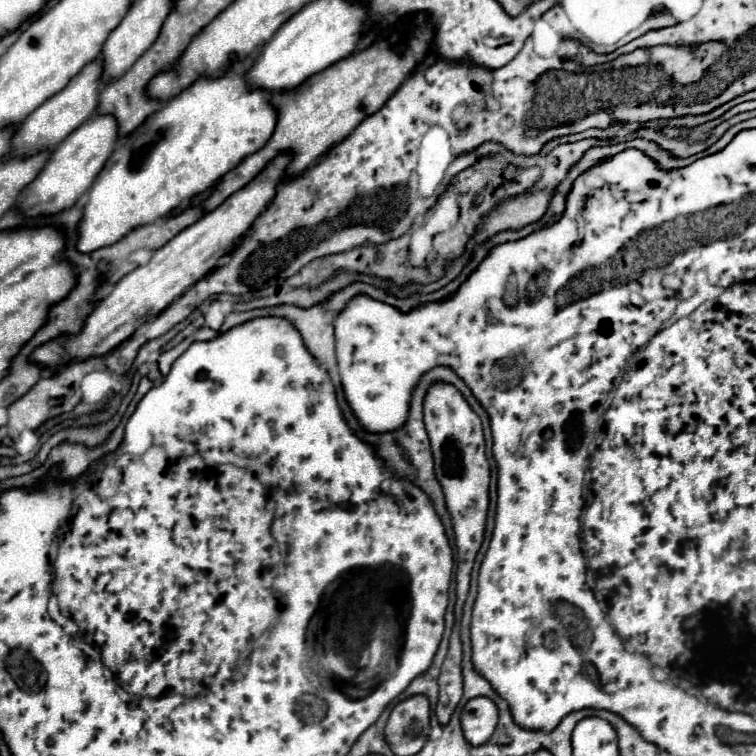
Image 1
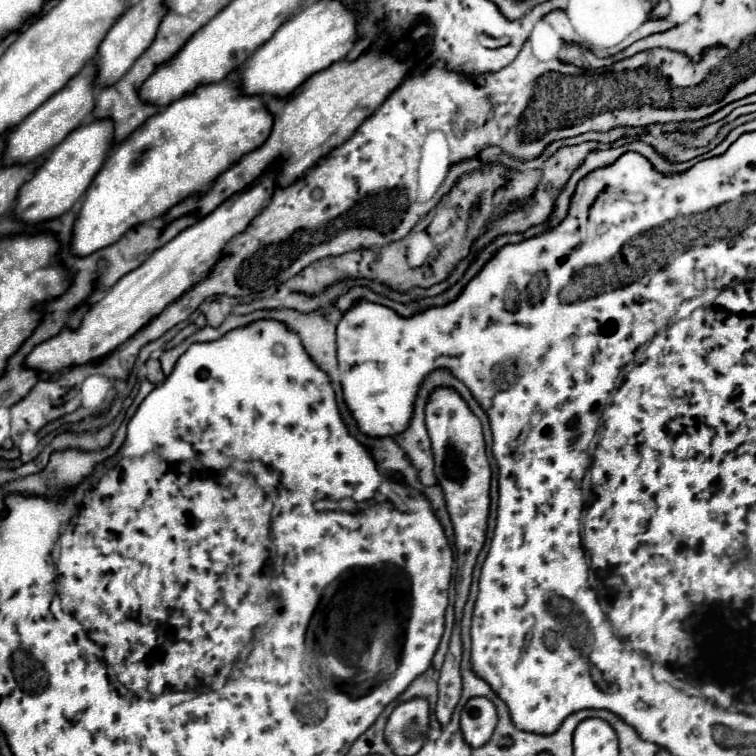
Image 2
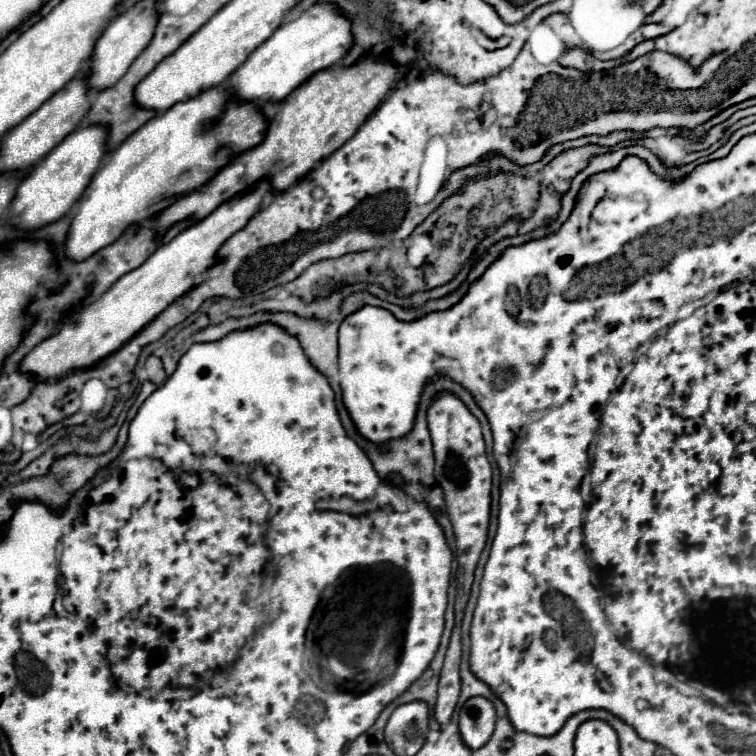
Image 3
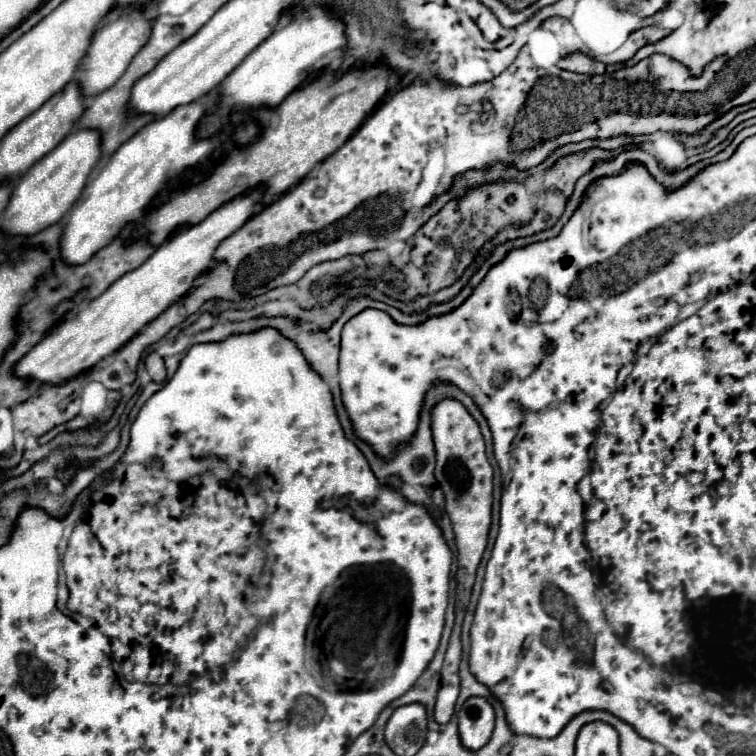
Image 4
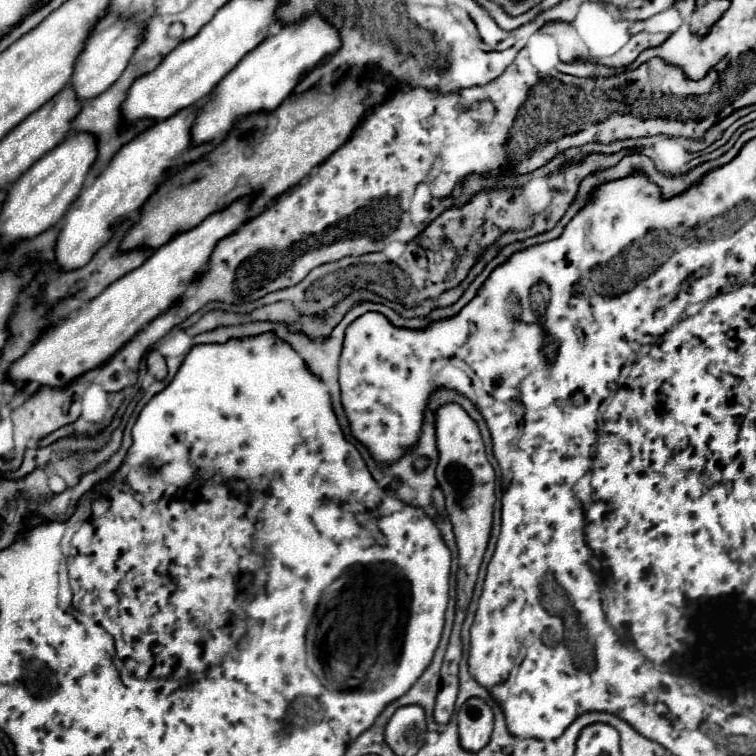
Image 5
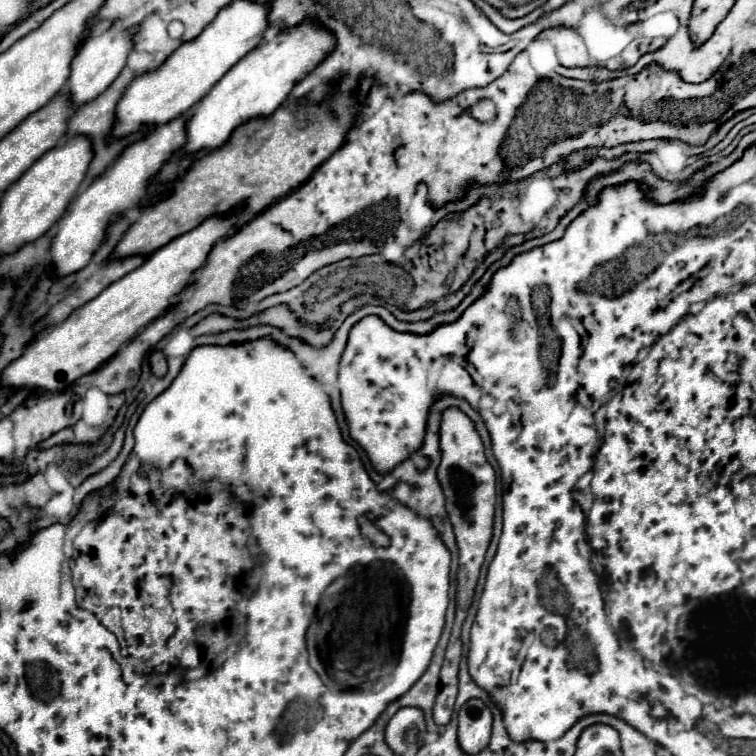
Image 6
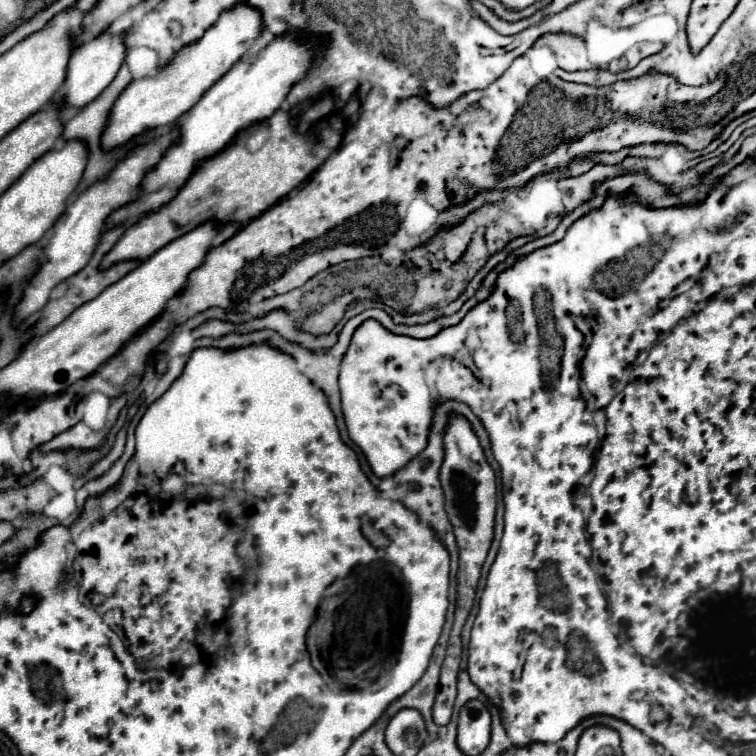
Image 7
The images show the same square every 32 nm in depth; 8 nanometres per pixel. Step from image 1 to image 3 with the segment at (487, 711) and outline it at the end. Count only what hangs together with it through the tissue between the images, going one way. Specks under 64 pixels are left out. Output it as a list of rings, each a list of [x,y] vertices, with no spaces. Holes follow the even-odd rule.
[[[470,698],[460,710],[460,734],[468,748],[476,750],[484,746],[496,724],[496,710],[488,698]]]

